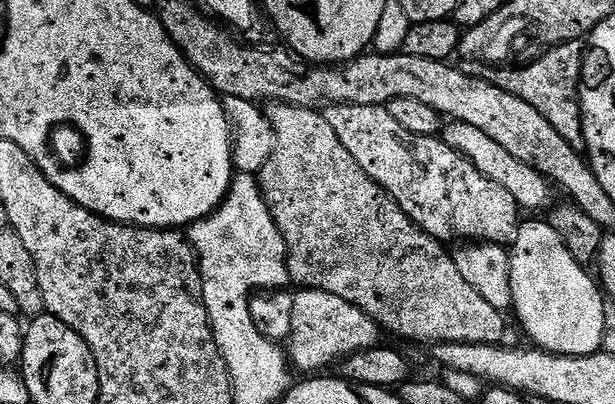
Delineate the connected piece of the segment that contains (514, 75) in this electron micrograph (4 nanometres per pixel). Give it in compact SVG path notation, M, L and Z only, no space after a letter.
M571 40L565 44L551 45L533 64L525 68L508 68L509 66L489 66L483 62L472 62L466 70L471 76L483 76L494 86L522 98L522 102L530 102L570 146L584 148L584 123L580 109L580 75L584 69L584 40Z

